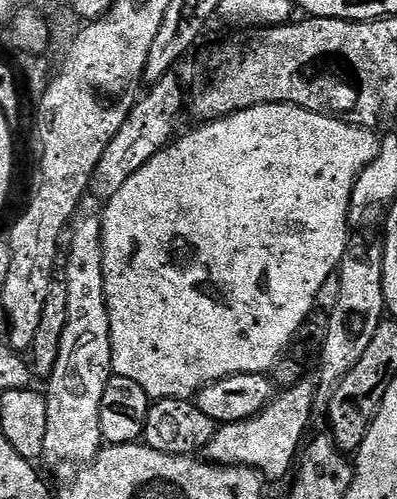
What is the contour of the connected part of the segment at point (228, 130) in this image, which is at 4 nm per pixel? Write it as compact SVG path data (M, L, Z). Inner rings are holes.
M262 104L235 112L220 120L208 120L195 126L192 132L172 139L113 198L106 201L103 221L103 266L105 268L105 298L111 323L111 370L121 378L137 382L147 397L157 400L191 400L206 384L236 376L242 372L267 374L280 356L292 347L295 335L308 323L315 308L315 295L325 278L336 275L347 250L348 216L354 184L359 176L379 156L381 140L370 128L347 124L334 116L322 116L292 104Z

